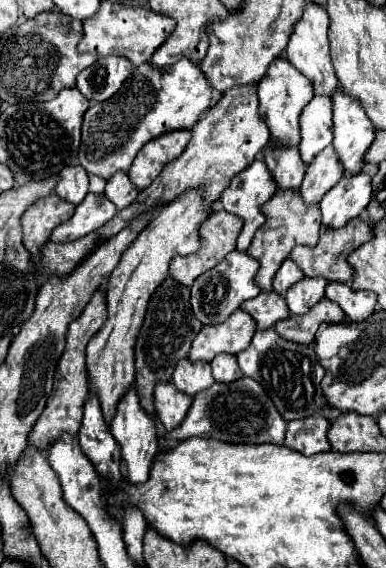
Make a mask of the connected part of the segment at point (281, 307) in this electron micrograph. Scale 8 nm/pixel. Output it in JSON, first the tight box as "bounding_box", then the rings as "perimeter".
{"bounding_box":[240,291,290,331],"perimeter":[[[274,291],[272,293],[260,293],[258,297],[250,299],[248,303],[242,303],[240,309],[246,311],[256,321],[258,331],[274,327],[276,321],[288,319],[288,315],[290,315],[286,301]]]}

